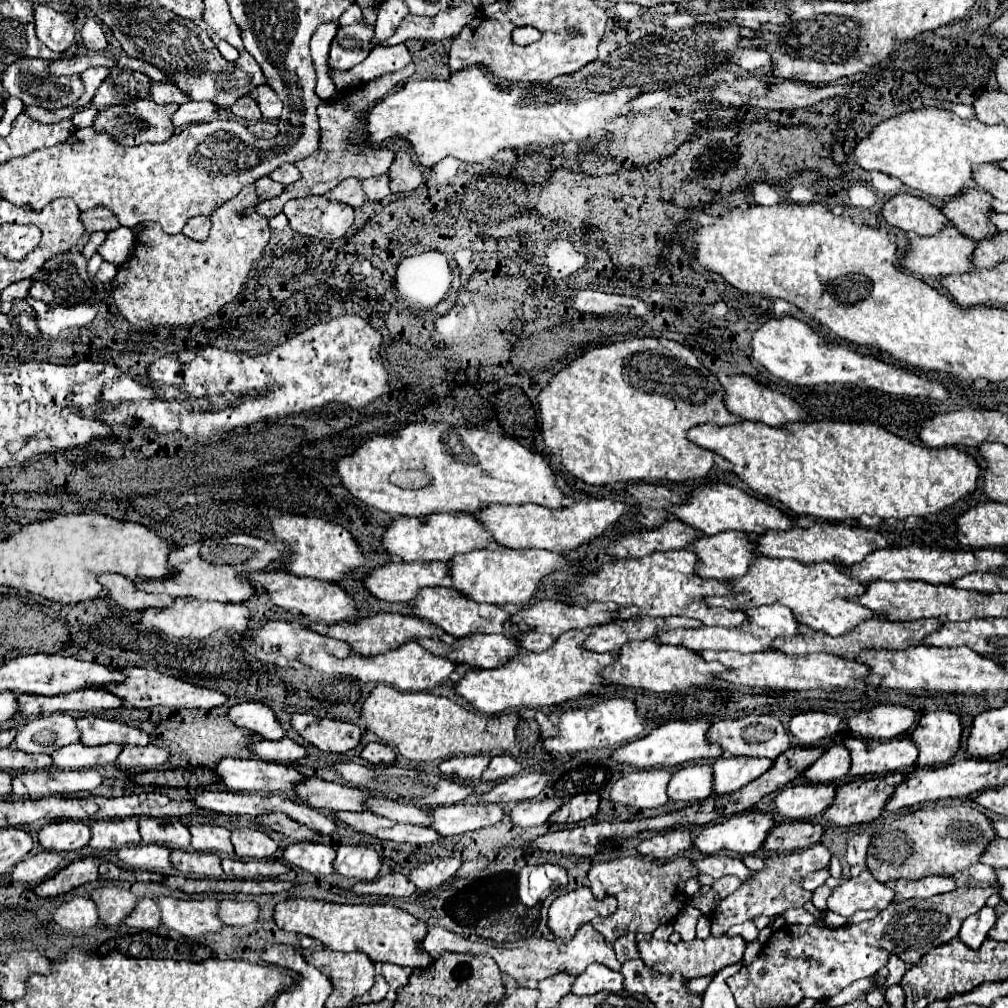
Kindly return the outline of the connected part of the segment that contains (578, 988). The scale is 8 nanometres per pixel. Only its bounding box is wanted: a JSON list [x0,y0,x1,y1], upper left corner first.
[571,965,623,995]

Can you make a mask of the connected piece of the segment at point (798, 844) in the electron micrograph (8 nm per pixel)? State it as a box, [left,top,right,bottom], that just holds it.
[763,821,823,851]

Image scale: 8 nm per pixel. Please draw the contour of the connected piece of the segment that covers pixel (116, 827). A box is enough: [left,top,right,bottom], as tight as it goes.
[91,819,139,849]

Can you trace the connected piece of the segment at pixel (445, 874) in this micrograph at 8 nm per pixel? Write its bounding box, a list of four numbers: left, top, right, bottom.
[409,857,461,891]

